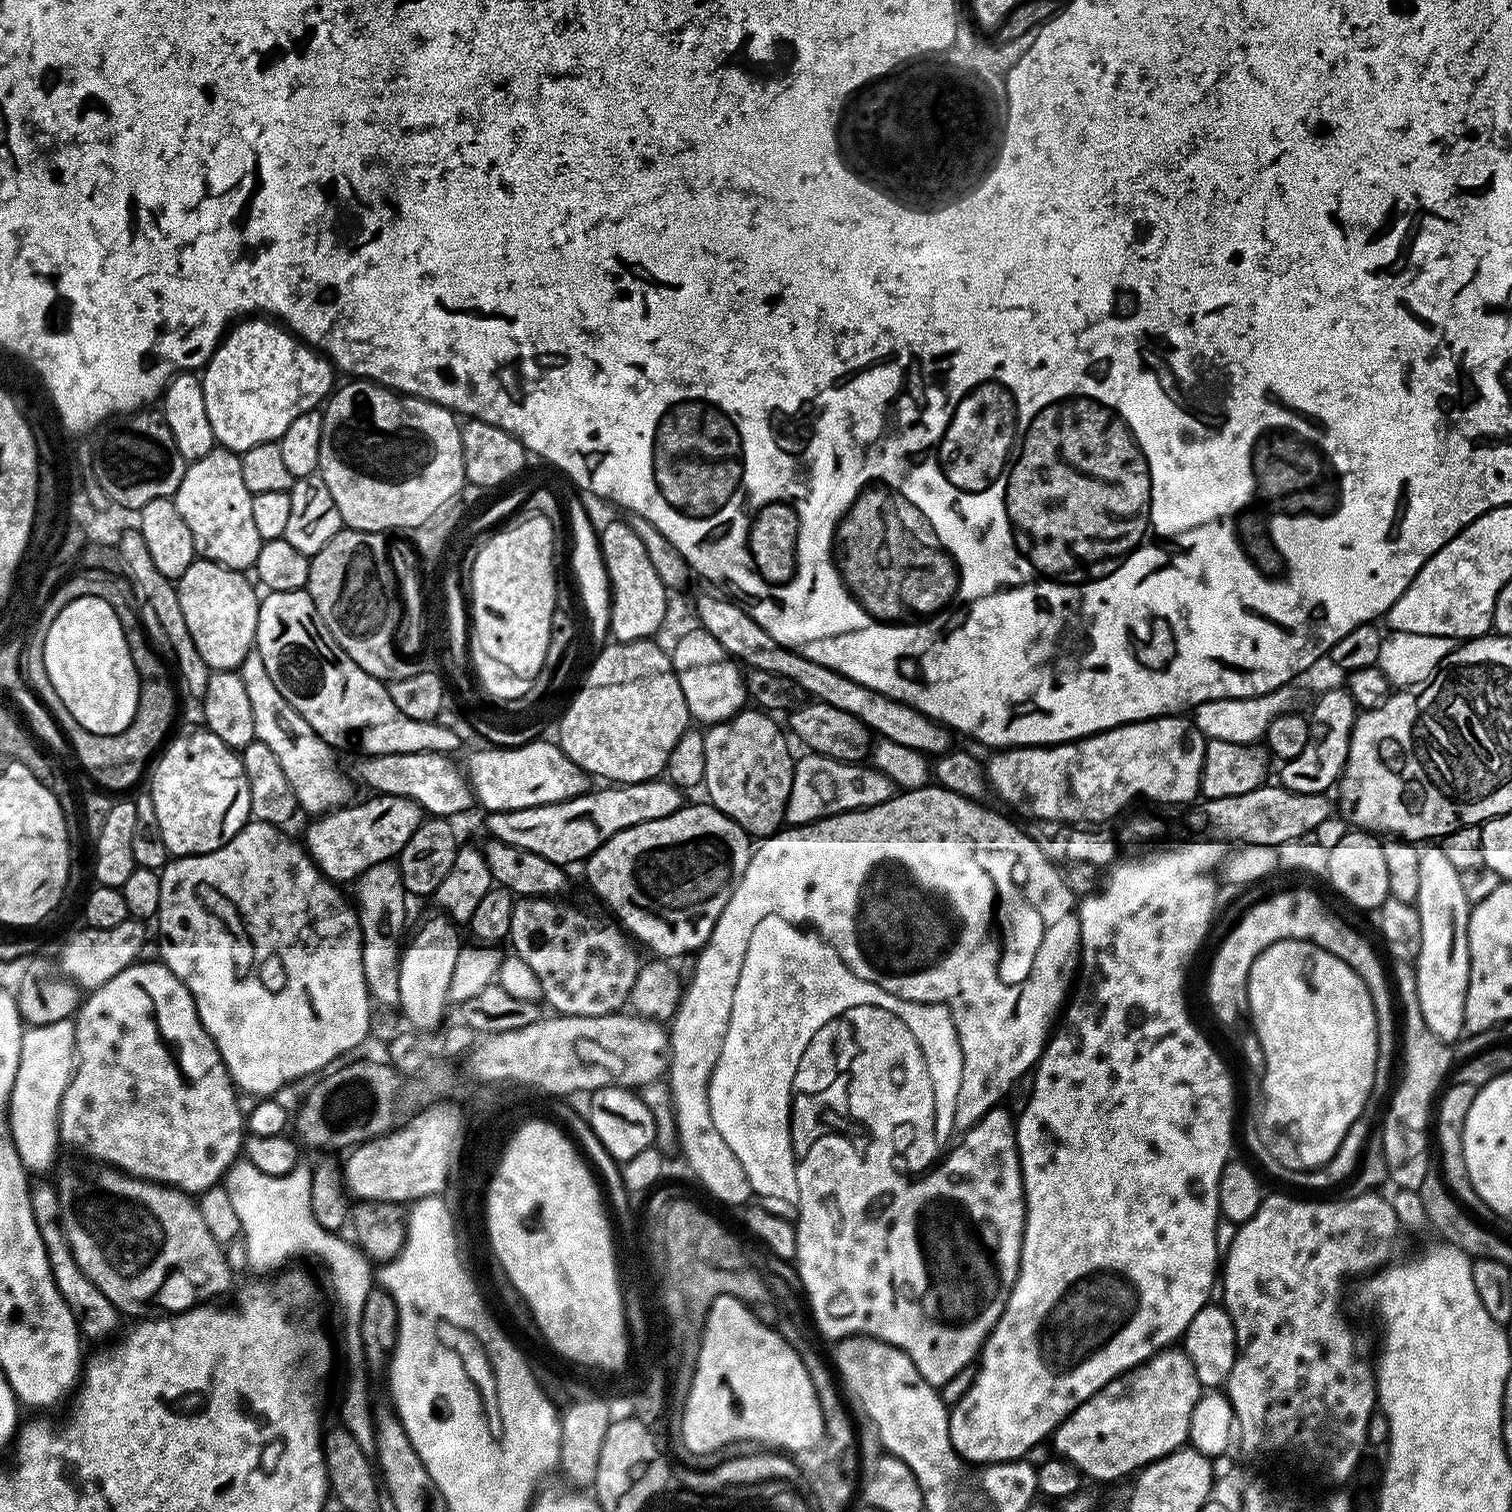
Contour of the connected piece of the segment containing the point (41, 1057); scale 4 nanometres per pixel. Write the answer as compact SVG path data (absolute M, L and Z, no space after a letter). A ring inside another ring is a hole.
M71 1019L53 1022L50 1025L25 1027L22 1038L22 1052L19 1059L18 1074L15 1075L13 1092L10 1094L7 1124L12 1131L12 1141L22 1158L22 1166L30 1174L48 1174L53 1171L52 1163L56 1160L56 1148L60 1143L60 1107L62 1094L66 1094L72 1073L76 1067L76 1026Z

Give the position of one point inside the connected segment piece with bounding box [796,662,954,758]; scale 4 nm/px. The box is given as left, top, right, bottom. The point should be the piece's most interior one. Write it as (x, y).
(892, 719)

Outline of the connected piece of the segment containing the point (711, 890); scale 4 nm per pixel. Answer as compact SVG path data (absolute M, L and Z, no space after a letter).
M689 803L666 818L658 818L650 822L642 822L638 826L630 826L626 830L614 834L593 856L588 857L586 861L586 867L588 867L588 884L596 891L597 898L606 907L612 908L613 914L624 923L625 929L623 928L623 931L625 933L633 932L633 934L628 934L635 937L641 945L644 943L646 947L653 948L656 951L653 953L660 958L672 958L672 955L680 956L683 952L692 952L691 954L699 953L700 949L704 947L705 942L710 938L710 934L718 922L718 914L722 914L722 910L726 910L726 902L730 902L734 890L740 885L740 879L746 874L746 866L750 862L754 851L753 841L750 839L748 833L742 830L742 826L738 826L738 822L734 822L729 816L719 812L717 808L712 807L711 803L703 803Z

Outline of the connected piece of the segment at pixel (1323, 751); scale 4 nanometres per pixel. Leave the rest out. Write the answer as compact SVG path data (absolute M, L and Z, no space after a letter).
M1332 688L1324 692L1316 700L1312 712L1308 716L1310 738L1306 738L1306 746L1298 758L1283 761L1279 765L1279 783L1292 792L1304 795L1318 795L1327 793L1328 787L1339 781L1344 763L1348 760L1350 750L1350 734L1356 724L1358 704L1344 688Z

